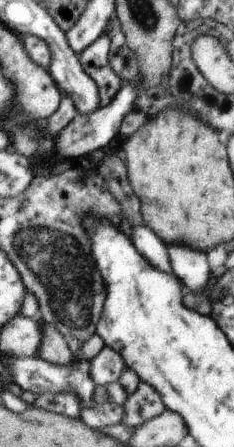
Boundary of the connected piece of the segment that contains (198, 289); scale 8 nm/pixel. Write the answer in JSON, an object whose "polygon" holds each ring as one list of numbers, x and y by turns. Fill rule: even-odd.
{"polygon":[[174,247,168,249,170,267,176,277,182,277,182,285,186,285,192,293,205,293,212,282,211,271,208,268,205,253,192,251,188,247]]}

